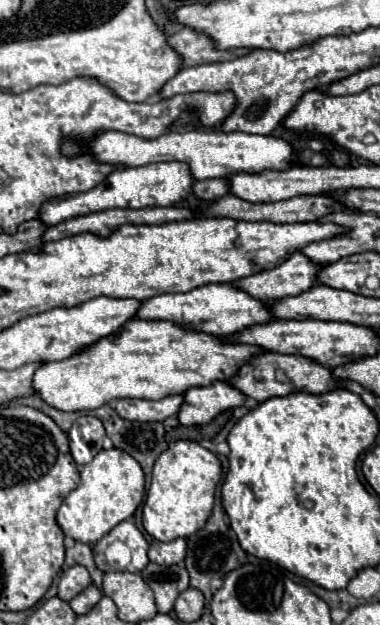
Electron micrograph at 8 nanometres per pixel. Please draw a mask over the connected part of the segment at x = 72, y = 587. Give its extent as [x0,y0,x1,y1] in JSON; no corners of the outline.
[59,566,91,602]

